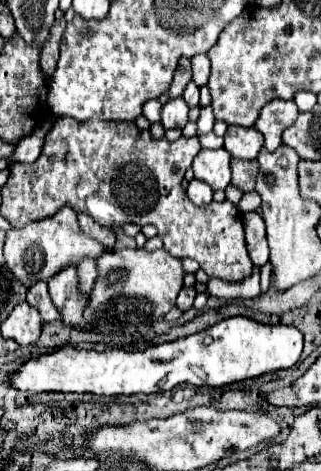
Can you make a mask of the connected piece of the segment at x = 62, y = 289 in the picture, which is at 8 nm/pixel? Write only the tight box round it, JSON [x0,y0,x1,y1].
[48,268,88,326]

